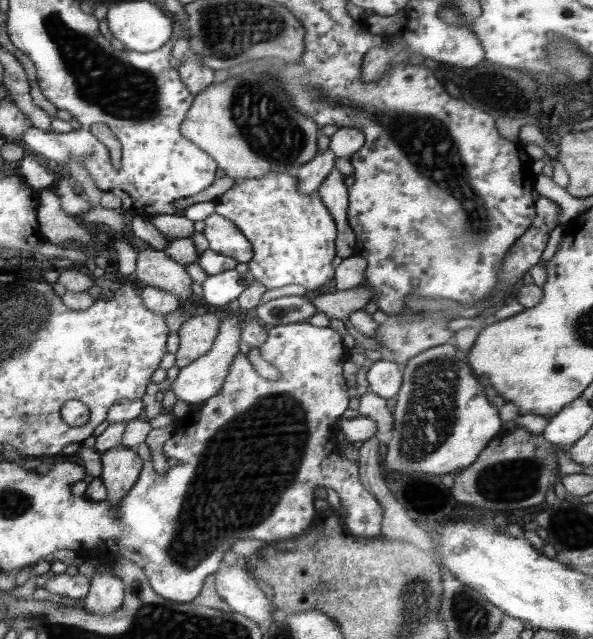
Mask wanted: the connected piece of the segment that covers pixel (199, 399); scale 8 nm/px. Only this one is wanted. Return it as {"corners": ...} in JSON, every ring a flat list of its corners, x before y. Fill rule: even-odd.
{"corners":[[238,313,228,314,219,324,218,335,212,347,198,359,192,361,190,365,179,369,179,374,172,382,171,387,178,400,189,404,202,404,207,399,214,397,222,389,230,366,240,352,240,328,243,322,240,316]]}

